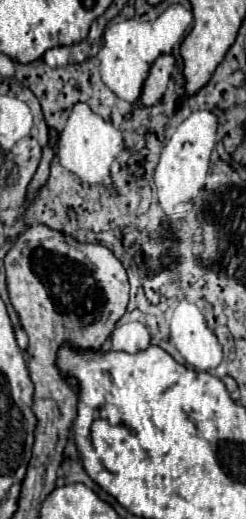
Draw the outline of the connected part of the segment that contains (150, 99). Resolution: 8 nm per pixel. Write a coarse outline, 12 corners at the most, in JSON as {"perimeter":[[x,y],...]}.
{"perimeter":[[157,58],[139,96],[141,106],[153,106],[167,90],[175,58]]}

